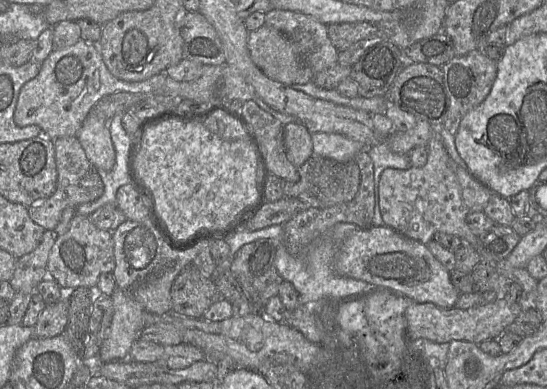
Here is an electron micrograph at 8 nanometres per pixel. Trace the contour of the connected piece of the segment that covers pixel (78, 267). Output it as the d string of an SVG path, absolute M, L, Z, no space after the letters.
M76 214L67 232L59 236L49 254L47 271L67 293L78 287L96 289L102 273L112 273L115 268L112 231L98 229L87 216Z

